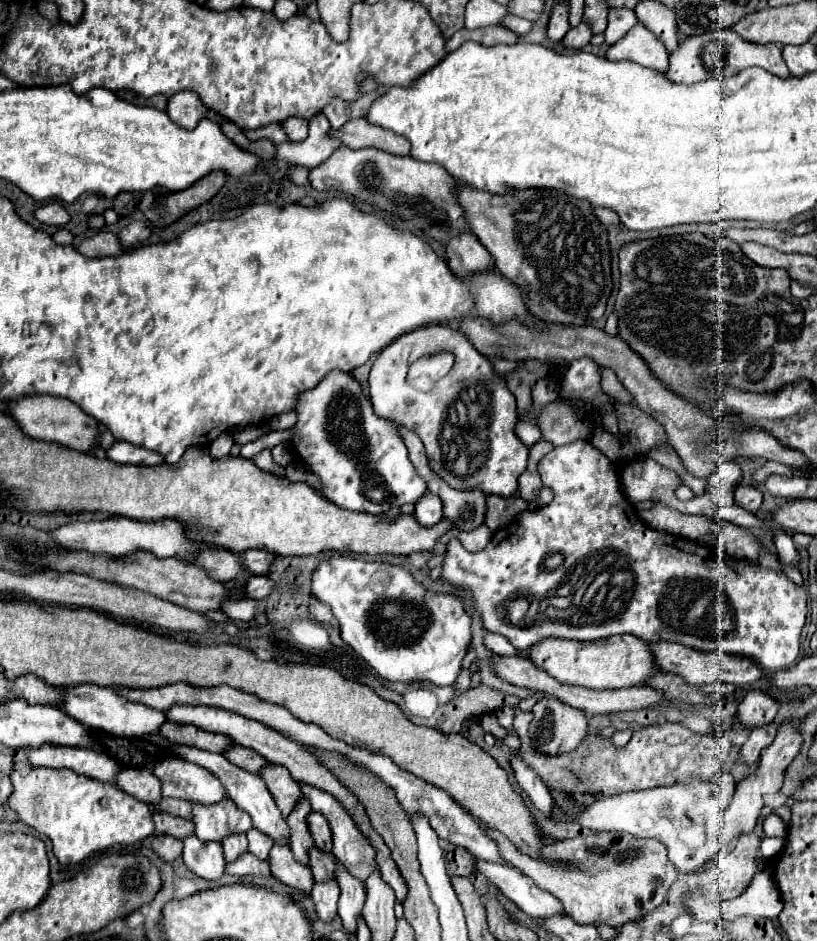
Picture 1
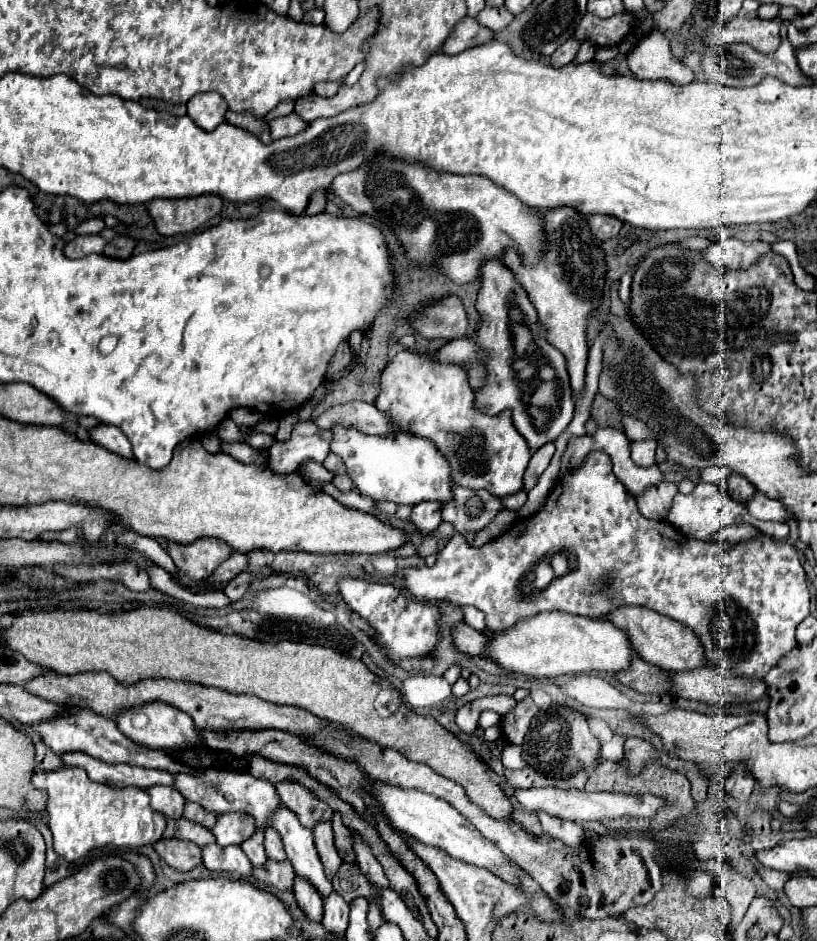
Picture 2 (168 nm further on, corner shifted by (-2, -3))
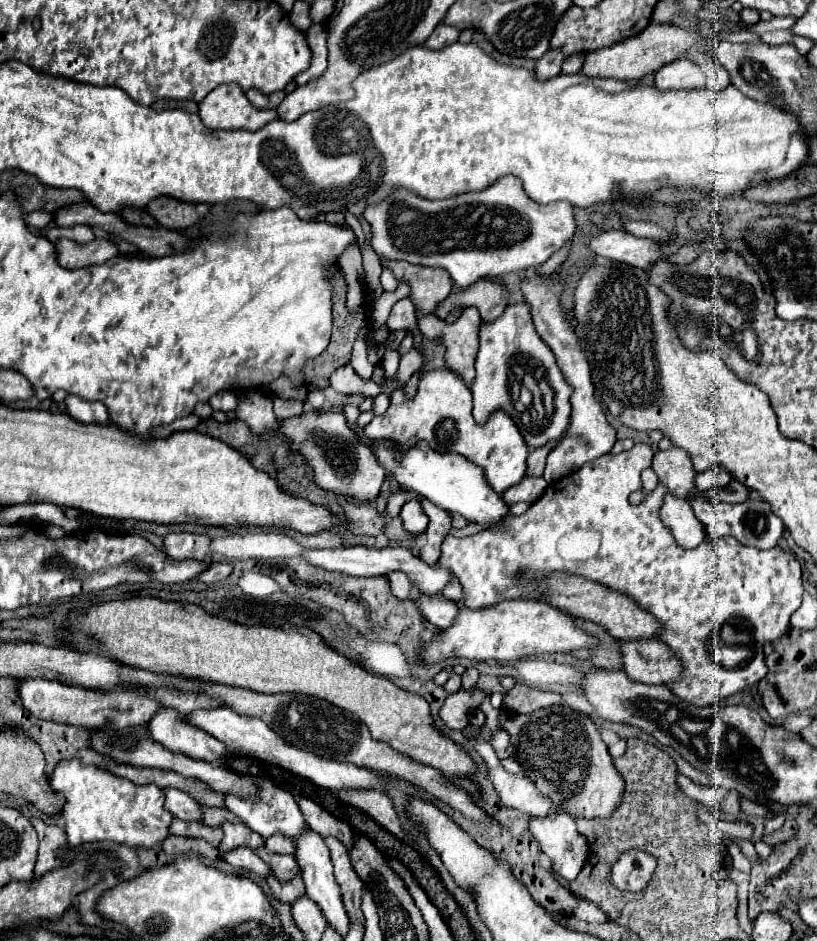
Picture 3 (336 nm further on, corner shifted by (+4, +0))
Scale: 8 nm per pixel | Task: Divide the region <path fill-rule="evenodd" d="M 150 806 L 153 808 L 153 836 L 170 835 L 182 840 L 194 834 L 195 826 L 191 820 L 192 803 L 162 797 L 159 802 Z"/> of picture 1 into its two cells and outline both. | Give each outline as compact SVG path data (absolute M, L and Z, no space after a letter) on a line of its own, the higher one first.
M162 797L159 802L150 805L153 810L160 810L182 818L191 818L192 803L174 798Z
M153 810L153 836L170 835L176 839L184 839L194 834L194 823L191 818L182 818L160 810Z

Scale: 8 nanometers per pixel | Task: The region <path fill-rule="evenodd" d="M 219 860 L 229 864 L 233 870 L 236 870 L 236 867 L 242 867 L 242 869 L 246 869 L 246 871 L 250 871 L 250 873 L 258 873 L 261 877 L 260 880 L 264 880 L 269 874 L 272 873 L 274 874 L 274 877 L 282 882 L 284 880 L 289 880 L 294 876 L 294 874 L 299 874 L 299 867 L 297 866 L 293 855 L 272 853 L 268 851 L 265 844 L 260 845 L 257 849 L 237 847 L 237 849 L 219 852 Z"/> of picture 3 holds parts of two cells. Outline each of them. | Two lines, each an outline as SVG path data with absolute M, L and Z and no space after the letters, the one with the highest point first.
M265 844L260 845L257 849L253 849L254 853L268 865L274 877L281 882L289 880L294 874L299 874L299 867L293 855L282 855L268 851Z
M237 847L237 849L219 852L219 860L229 864L233 870L236 870L236 867L242 867L250 873L258 873L260 880L264 880L271 874L268 865L254 853L253 849L248 847Z

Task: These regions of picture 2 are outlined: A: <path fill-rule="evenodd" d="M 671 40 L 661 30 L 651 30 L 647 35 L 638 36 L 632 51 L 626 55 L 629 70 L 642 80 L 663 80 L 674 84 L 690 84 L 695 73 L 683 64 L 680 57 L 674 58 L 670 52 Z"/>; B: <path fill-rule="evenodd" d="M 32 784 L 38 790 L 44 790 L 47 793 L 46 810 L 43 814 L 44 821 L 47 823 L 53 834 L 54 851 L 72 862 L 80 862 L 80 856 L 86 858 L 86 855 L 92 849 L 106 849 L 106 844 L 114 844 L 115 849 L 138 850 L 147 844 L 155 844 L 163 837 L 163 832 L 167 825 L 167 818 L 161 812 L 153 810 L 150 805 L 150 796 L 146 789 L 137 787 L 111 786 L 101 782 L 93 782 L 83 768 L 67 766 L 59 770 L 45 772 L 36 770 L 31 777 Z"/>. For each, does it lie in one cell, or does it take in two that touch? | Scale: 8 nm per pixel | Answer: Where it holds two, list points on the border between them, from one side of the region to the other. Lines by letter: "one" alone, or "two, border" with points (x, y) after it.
A: one
B: one

